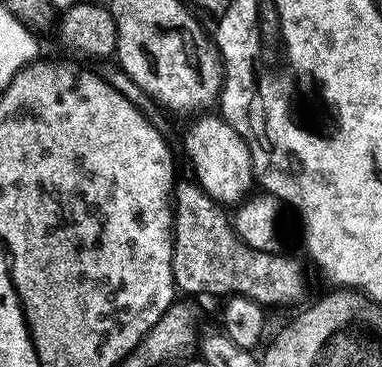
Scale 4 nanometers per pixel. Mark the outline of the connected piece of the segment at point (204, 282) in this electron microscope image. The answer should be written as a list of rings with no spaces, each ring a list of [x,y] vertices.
[[[178,181],[175,186],[175,209],[173,212],[173,285],[178,291],[181,290],[185,294],[221,294],[220,296],[236,296],[238,298],[250,298],[261,303],[266,308],[272,306],[285,306],[288,302],[297,302],[305,294],[305,270],[301,267],[301,262],[297,258],[288,258],[285,252],[268,254],[262,250],[251,248],[247,243],[243,242],[238,236],[237,231],[233,229],[233,223],[230,215],[224,214],[222,207],[210,198],[196,181],[190,182]]]

